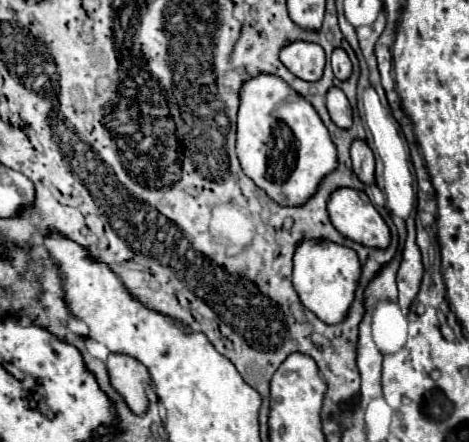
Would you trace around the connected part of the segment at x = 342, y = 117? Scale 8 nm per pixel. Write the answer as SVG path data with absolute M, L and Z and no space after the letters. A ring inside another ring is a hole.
M331 87L327 93L327 109L331 115L331 121L341 129L351 129L353 125L353 111L345 97L345 93L337 87Z

